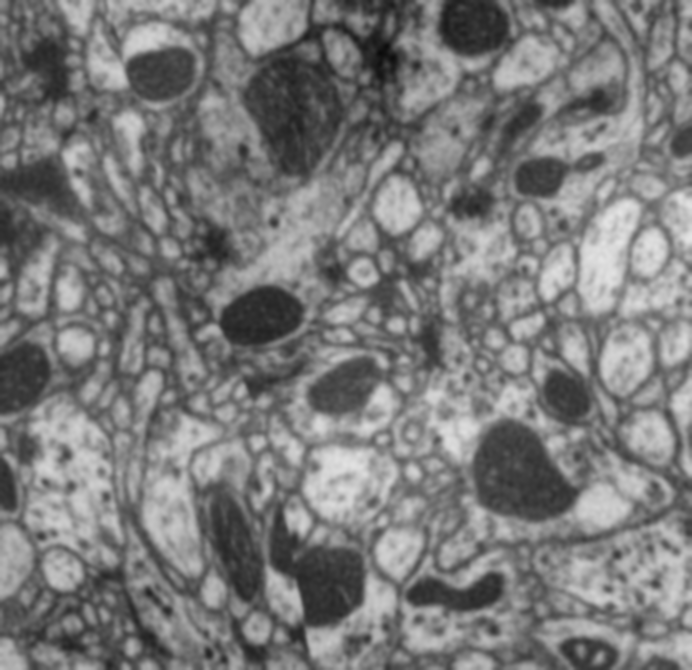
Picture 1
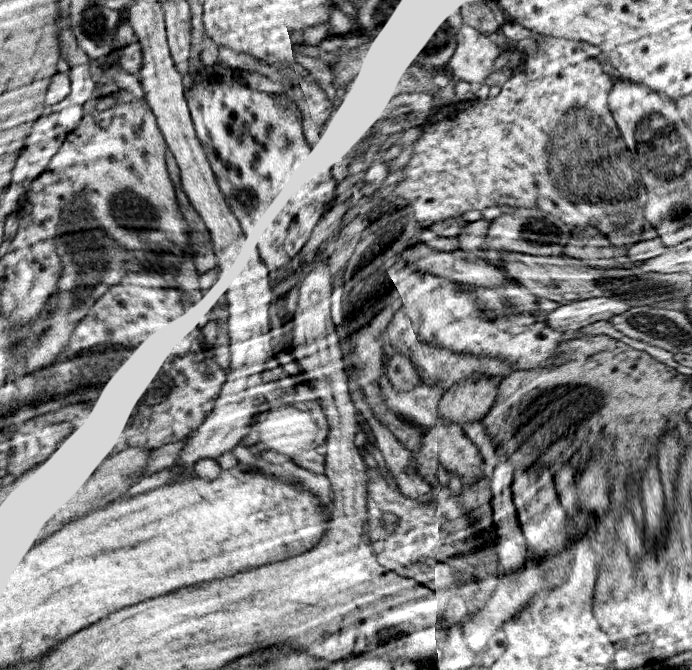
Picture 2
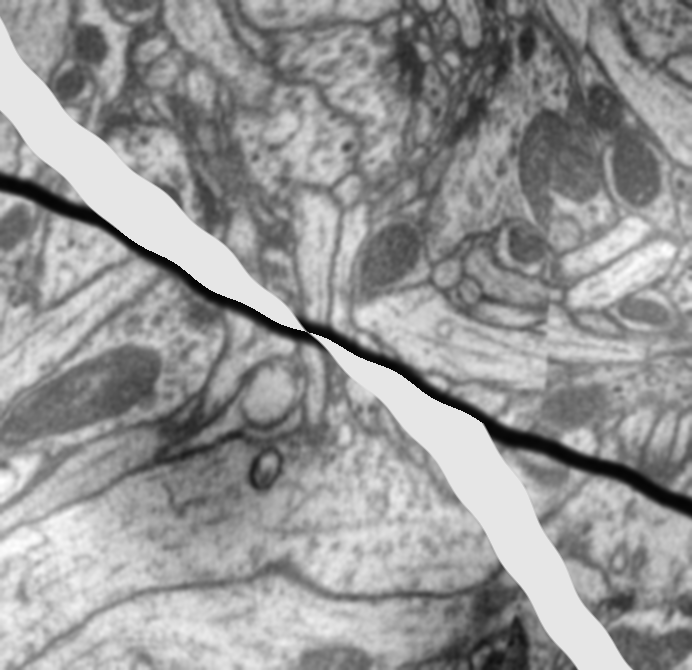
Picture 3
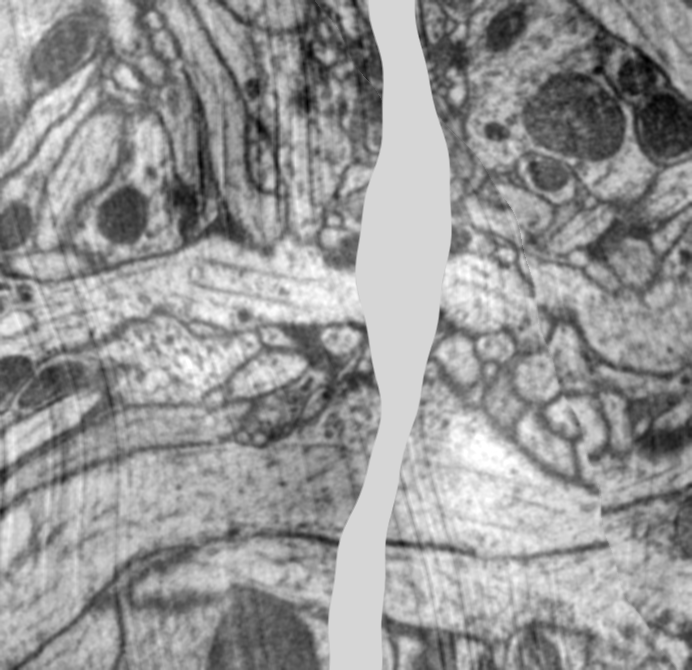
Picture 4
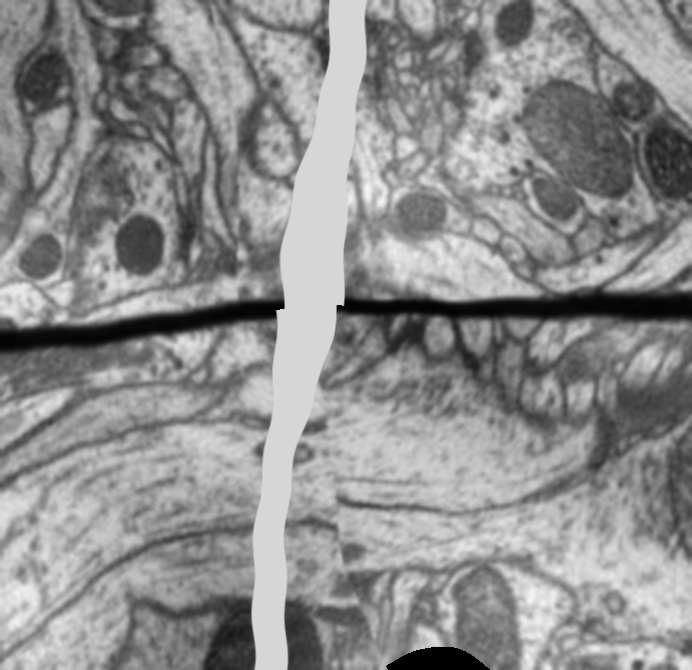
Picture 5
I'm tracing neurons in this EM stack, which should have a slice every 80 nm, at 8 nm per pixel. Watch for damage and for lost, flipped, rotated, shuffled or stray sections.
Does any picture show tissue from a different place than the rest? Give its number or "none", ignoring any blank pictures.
1

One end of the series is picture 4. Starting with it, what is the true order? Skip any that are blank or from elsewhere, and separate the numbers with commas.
4, 5, 3, 2

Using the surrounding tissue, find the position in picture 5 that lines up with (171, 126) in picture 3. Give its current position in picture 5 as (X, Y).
(156, 148)

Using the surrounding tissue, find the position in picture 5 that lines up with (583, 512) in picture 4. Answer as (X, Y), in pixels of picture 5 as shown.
(567, 438)

